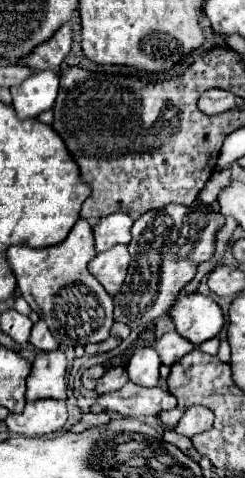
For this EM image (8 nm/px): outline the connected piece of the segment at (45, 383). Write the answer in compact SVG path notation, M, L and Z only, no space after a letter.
M64 352L38 354L32 364L32 374L28 378L26 402L36 402L44 398L66 402L66 356Z

